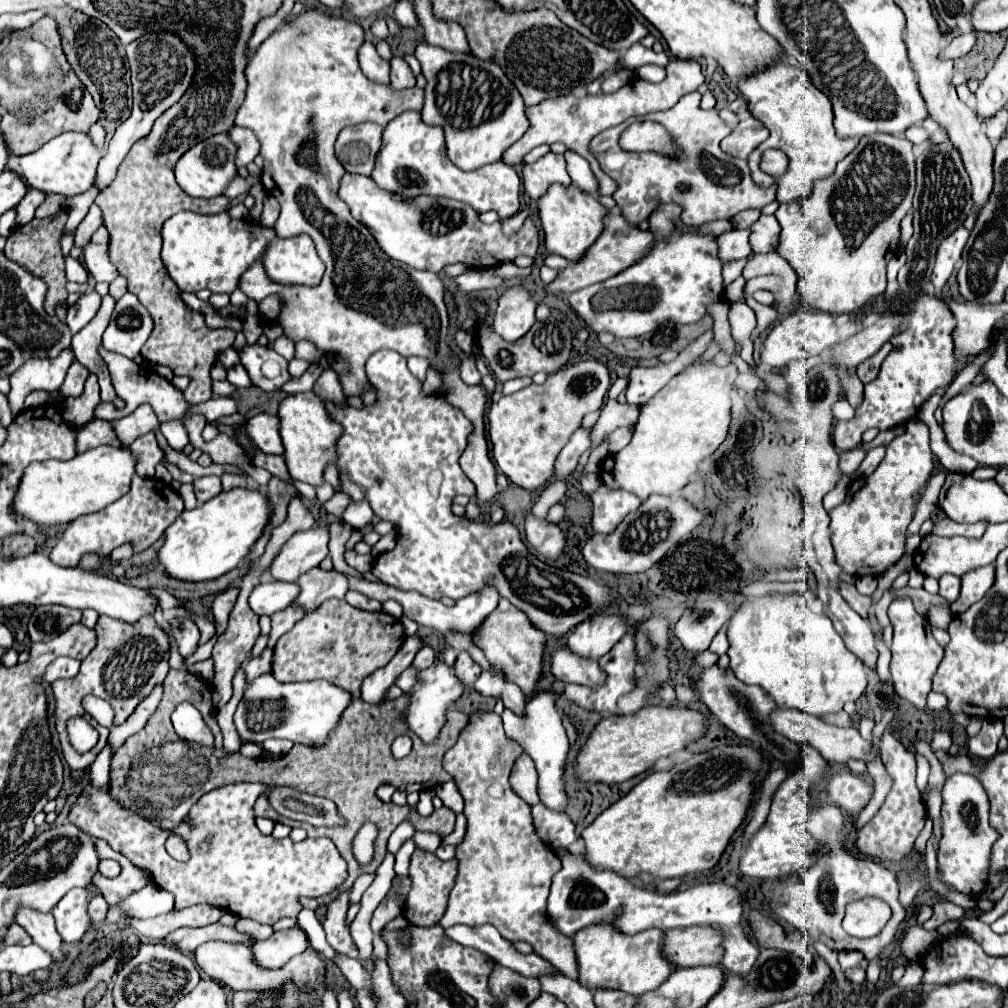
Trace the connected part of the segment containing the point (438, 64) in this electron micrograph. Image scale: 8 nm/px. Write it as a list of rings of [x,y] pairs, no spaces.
[[[427,41],[417,45],[415,57],[427,79],[423,121],[443,127],[449,159],[459,169],[473,171],[499,161],[503,151],[523,137],[529,127],[523,99],[495,61],[483,61],[471,53],[445,51]]]

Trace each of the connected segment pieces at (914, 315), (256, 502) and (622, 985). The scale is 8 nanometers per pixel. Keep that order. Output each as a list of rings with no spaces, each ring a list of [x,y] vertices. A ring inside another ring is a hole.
[[[919,295],[909,309],[903,311],[903,325],[897,335],[893,335],[893,351],[883,361],[881,373],[875,381],[865,385],[865,399],[855,413],[853,421],[837,421],[833,427],[833,443],[839,451],[849,451],[861,445],[861,435],[877,427],[879,431],[893,429],[893,425],[901,425],[913,417],[917,417],[919,407],[925,399],[937,389],[951,383],[955,371],[955,355],[953,355],[953,339],[951,331],[955,329],[955,319],[933,295]]]
[[[249,487],[221,491],[211,501],[183,511],[173,525],[165,529],[165,543],[159,549],[159,563],[181,581],[209,581],[235,569],[253,549],[265,527],[271,523],[273,505],[265,493]]]
[[[597,923],[597,927],[577,931],[573,941],[579,963],[579,983],[591,989],[621,989],[631,995],[655,991],[677,969],[663,953],[663,937],[665,933],[657,929],[645,929],[637,935],[621,935],[621,931],[609,927],[609,923]]]

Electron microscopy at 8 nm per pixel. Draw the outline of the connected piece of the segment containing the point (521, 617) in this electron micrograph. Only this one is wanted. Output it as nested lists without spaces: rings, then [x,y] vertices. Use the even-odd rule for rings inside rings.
[[[499,599],[499,605],[493,613],[487,615],[485,623],[477,627],[477,639],[475,645],[485,653],[489,663],[499,667],[507,679],[519,689],[531,697],[535,691],[535,683],[541,675],[541,657],[543,657],[543,645],[545,645],[545,633],[533,627],[529,617],[513,607],[507,599]]]

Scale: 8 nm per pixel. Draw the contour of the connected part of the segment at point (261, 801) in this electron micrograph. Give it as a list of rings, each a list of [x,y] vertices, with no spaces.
[[[261,793],[261,797],[257,799],[257,817],[267,817],[267,819],[273,819],[273,821],[281,821],[281,823],[285,823],[285,825],[289,825],[289,827],[299,827],[297,821],[291,821],[291,819],[281,817],[281,815],[271,807],[269,797],[267,797],[265,793]]]

